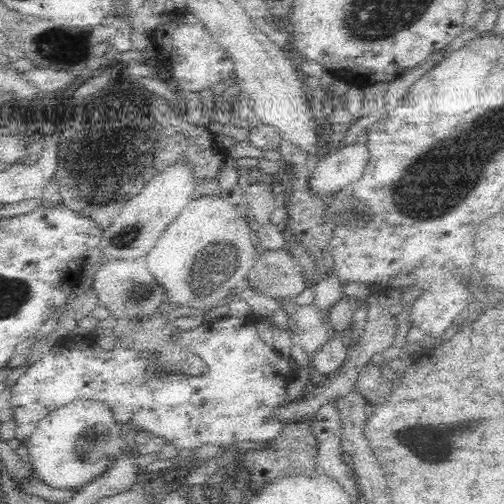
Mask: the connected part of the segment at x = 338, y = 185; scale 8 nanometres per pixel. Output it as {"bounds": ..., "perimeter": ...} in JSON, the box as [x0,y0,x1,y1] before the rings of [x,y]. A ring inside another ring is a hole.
{"bounds":[308,143,370,196],"perimeter":[[[367,143],[342,147],[338,152],[332,149],[322,160],[310,165],[313,178],[308,188],[318,196],[336,194],[344,188],[350,189],[360,180],[369,161],[370,150]]]}

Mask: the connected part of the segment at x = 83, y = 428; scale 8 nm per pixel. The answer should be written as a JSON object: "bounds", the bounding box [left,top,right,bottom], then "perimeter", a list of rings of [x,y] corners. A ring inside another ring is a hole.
{"bounds":[28,398,124,489],"perimeter":[[[79,398],[55,408],[36,426],[28,444],[30,466],[39,480],[53,488],[78,489],[100,476],[124,444],[114,412],[100,400]]]}

